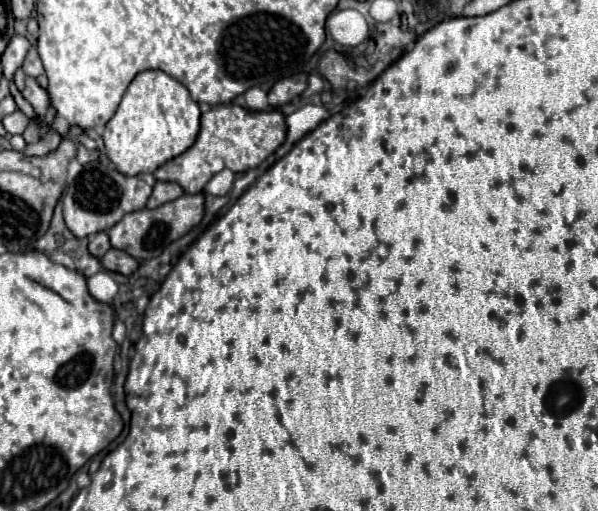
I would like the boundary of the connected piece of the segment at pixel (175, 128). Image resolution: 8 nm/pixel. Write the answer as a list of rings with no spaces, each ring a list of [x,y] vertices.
[[[160,70],[140,72],[128,86],[116,114],[102,134],[104,148],[118,172],[138,176],[154,172],[158,166],[188,150],[200,130],[200,108],[190,92]]]

